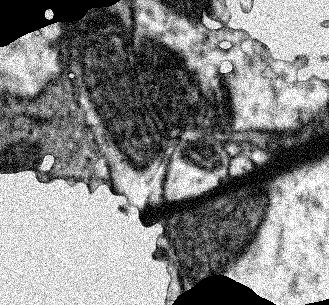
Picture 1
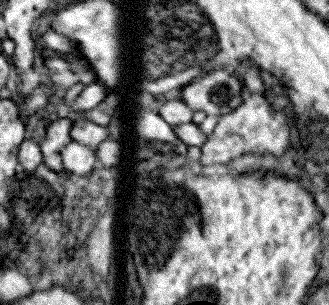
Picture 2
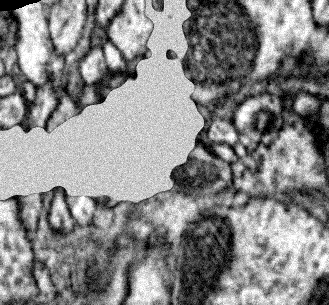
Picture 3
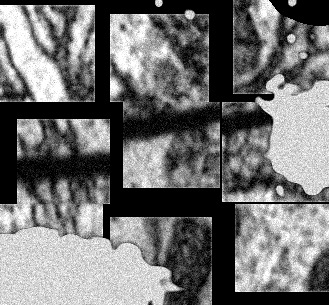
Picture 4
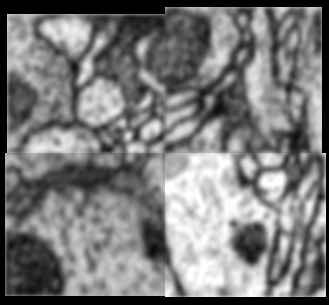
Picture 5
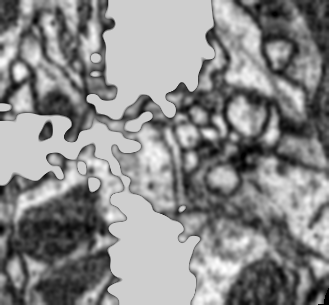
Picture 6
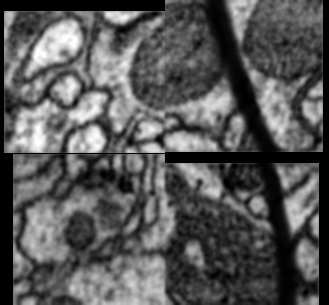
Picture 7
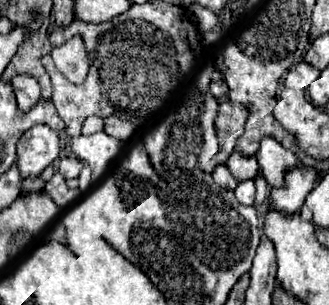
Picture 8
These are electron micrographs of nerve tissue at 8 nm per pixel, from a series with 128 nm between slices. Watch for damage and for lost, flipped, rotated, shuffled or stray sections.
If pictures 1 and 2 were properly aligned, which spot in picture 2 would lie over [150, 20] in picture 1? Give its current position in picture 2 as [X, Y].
[168, 286]

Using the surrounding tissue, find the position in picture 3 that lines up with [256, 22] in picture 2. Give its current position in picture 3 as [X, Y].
[296, 42]

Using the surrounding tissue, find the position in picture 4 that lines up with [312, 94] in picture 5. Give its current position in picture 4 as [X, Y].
[57, 123]

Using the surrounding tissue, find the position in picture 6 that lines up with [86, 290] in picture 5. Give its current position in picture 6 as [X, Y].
[213, 296]

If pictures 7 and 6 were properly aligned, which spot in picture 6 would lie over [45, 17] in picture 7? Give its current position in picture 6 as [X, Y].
[295, 1]

